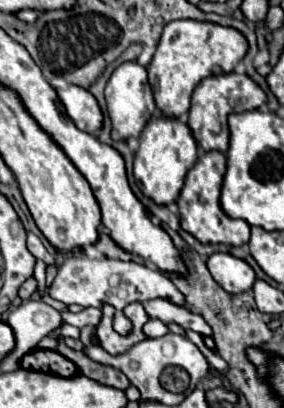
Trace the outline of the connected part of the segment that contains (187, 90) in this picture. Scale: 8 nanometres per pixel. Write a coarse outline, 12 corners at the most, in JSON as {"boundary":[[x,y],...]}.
{"boundary":[[166,24],[146,68],[162,116],[184,118],[192,90],[244,58],[234,28]]}

